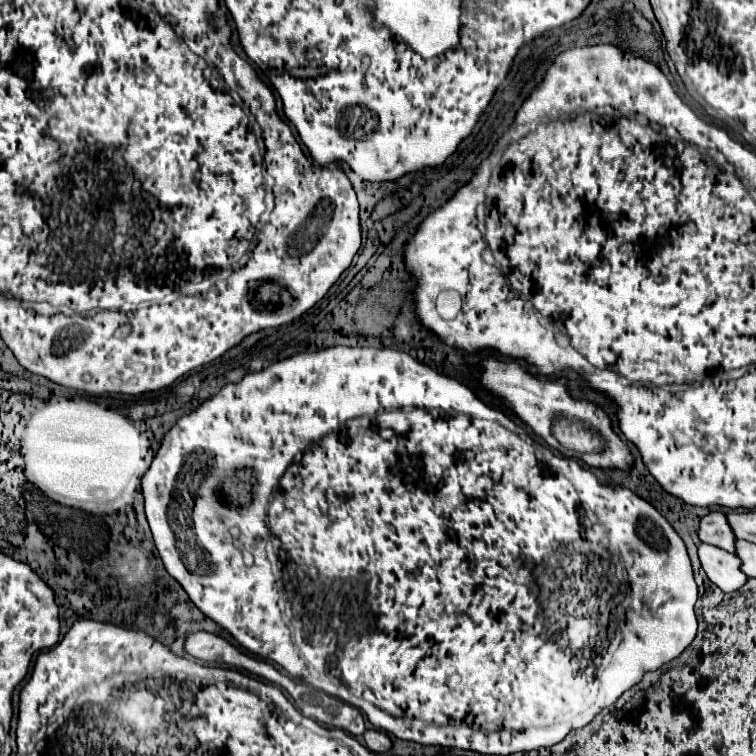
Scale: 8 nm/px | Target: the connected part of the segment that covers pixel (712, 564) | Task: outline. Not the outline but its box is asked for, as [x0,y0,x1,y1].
[698,543,748,593]

